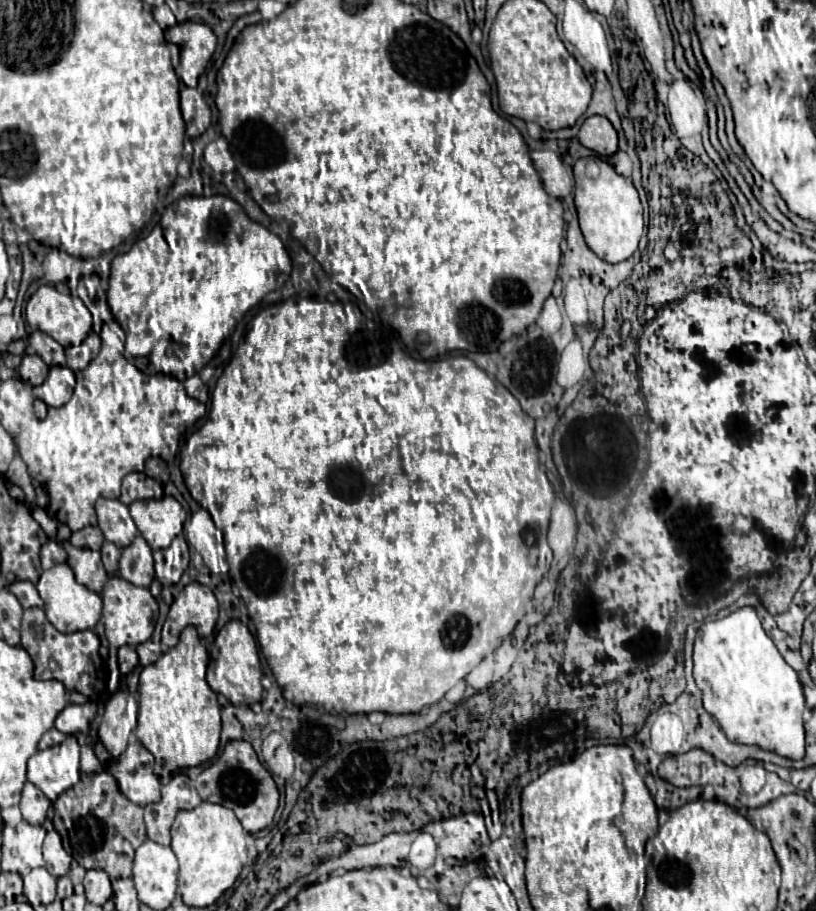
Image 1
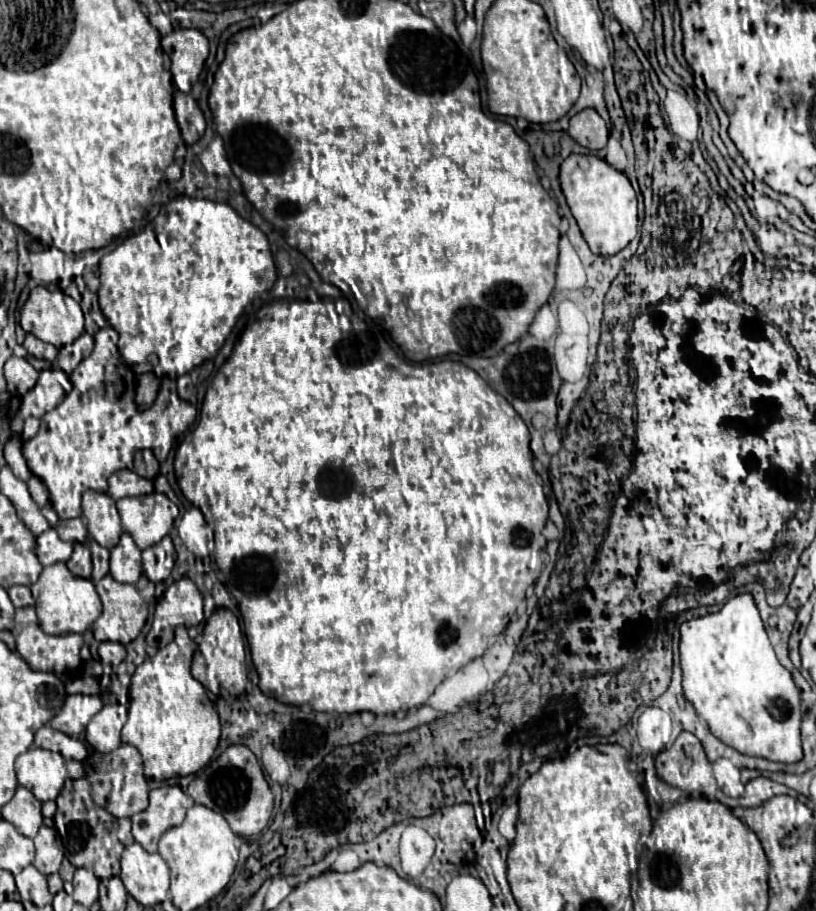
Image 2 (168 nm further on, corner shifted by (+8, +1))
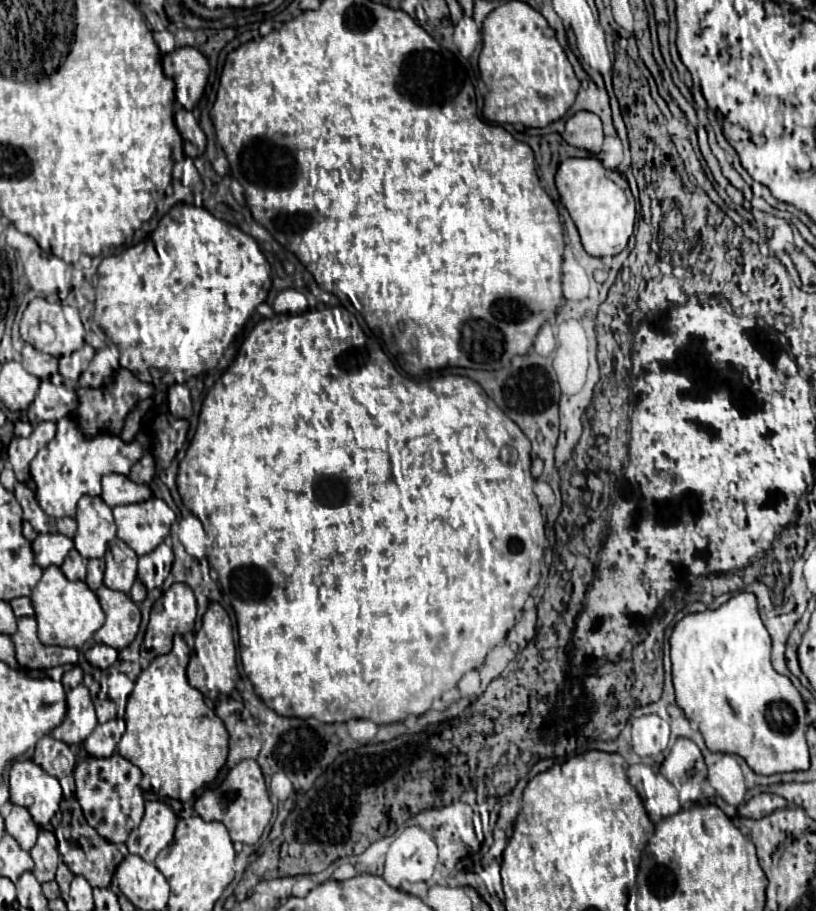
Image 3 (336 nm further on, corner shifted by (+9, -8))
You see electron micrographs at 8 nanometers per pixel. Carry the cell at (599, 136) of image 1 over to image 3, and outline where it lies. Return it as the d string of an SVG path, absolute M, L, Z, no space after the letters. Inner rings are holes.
M578 111L566 121L564 139L572 147L584 149L588 153L600 153L604 141L600 117L590 111Z

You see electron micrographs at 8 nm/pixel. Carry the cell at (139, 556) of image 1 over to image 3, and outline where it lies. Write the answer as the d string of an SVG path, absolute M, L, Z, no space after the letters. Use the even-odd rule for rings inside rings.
M114 539L114 543L124 551L124 559L116 561L112 551L106 551L106 571L104 571L104 585L108 589L114 591L122 591L128 593L130 587L136 581L136 563L138 563L138 555L122 541L122 539Z

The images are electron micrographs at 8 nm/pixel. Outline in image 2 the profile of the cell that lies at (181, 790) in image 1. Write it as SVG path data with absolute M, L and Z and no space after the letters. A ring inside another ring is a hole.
M163 786L151 790L149 806L139 816L133 816L133 838L147 852L157 852L157 842L173 826L179 826L189 808L189 798L179 786Z

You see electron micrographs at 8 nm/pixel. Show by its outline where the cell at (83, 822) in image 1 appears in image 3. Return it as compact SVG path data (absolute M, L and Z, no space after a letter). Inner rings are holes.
M74 797L70 799L62 799L60 803L60 809L76 809L72 813L76 813L76 817L68 817L68 821L64 819L62 826L59 826L54 830L58 842L58 853L60 853L60 859L68 865L68 869L74 873L74 875L82 875L86 877L86 881L92 885L92 887L108 887L110 881L112 881L112 875L118 867L118 863L122 861L122 855L126 857L128 855L128 849L126 845L114 845L110 841L106 841L104 837L98 837L98 831L94 827L90 827L86 823L86 819L82 817L80 813L80 805Z

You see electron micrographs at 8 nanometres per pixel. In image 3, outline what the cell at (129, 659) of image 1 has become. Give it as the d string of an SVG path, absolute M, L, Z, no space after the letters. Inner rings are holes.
M92 645L86 651L86 659L90 665L100 667L100 669L108 669L110 665L114 665L114 661L118 659L118 651L108 647L108 645Z

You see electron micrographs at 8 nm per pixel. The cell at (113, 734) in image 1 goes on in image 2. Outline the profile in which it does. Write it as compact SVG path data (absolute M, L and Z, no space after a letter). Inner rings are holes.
M119 703L105 704L86 727L85 739L97 752L113 752L121 746L121 730L127 721L128 707Z

